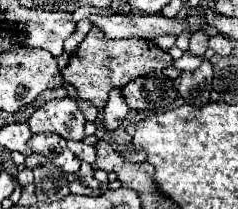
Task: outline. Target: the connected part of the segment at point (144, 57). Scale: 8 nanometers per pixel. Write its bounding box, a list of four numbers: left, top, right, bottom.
[62,27,172,109]

